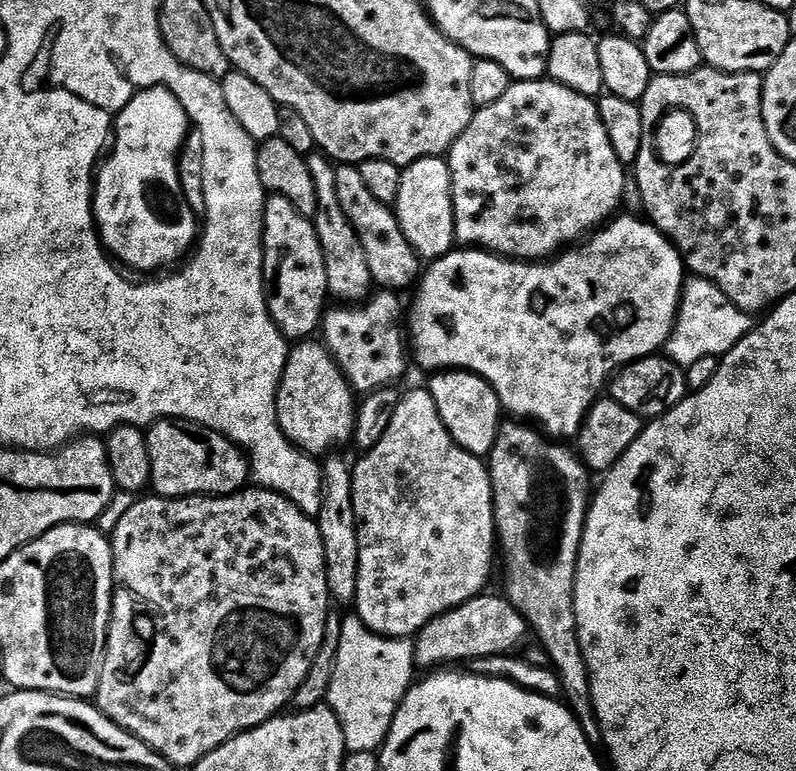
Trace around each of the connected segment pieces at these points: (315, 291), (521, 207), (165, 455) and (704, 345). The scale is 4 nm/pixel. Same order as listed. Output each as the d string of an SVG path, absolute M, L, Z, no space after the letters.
M269 195L264 205L264 217L262 219L262 232L266 237L266 252L272 255L270 262L270 295L267 297L268 315L276 324L276 329L289 341L300 342L312 332L312 327L317 327L318 317L325 311L324 299L329 299L328 279L326 278L326 266L324 255L320 249L316 224L309 217L297 212L294 205L286 202L286 198Z
M551 78L517 80L509 83L508 89L500 98L495 100L493 104L483 105L473 115L472 120L465 126L464 132L453 141L451 148L448 149L446 159L448 175L452 182L452 222L455 243L460 246L467 246L472 250L499 254L505 258L536 262L565 246L571 245L573 242L579 241L589 230L601 227L617 211L615 208L619 206L620 199L624 196L624 172L626 172L626 168L620 163L618 154L614 154L614 146L610 146L605 127L600 121L597 101L591 96L578 94Z
M161 418L146 432L148 466L152 472L150 488L155 495L226 496L241 491L250 476L250 461L237 445L212 442L214 448L204 448L204 432L193 430L172 418Z
M689 279L684 285L682 299L686 302L686 310L678 310L678 315L686 316L688 314L688 318L682 318L682 328L677 329L684 332L686 330L684 326L688 326L688 332L678 340L671 357L681 365L693 364L707 356L717 358L723 356L753 327L753 317L749 313L741 312L739 308L735 308L724 297L722 290L718 290L714 284L706 279Z

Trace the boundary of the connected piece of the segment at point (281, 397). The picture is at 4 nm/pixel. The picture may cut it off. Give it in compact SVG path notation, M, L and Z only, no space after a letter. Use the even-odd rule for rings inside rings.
M300 342L289 351L288 360L284 364L284 372L280 376L280 383L276 389L274 411L276 423L284 431L284 435L305 454L317 454L316 452L331 453L339 444L344 444L353 439L356 431L357 401L352 401L354 389L341 372L331 352L323 343L308 344L312 342Z

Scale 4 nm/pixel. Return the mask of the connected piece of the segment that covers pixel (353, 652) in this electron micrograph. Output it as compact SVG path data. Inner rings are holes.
M349 614L340 628L340 645L336 648L336 661L332 664L332 677L328 680L327 707L336 716L339 735L344 735L344 744L349 753L375 753L388 735L388 725L392 722L392 713L400 703L410 681L413 679L414 644L408 638L389 638L378 636L361 622L359 616Z

